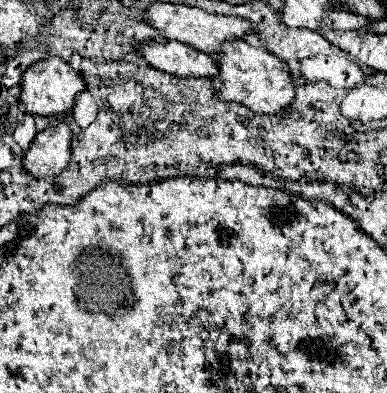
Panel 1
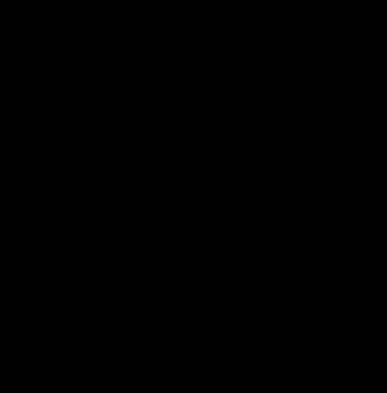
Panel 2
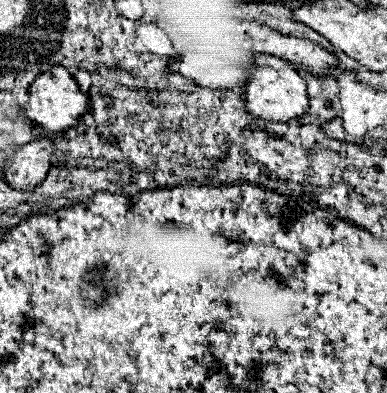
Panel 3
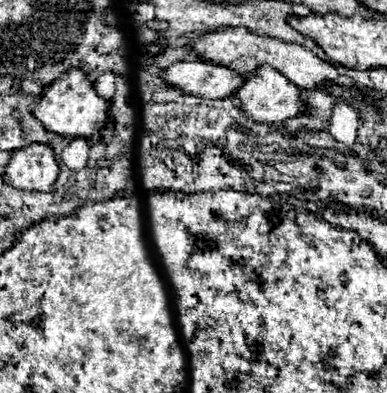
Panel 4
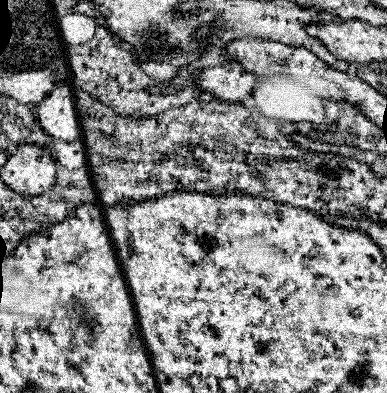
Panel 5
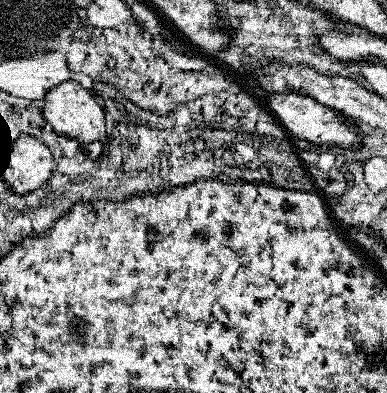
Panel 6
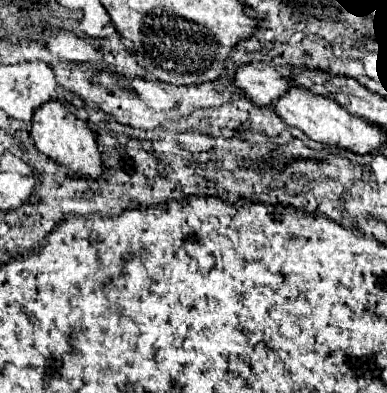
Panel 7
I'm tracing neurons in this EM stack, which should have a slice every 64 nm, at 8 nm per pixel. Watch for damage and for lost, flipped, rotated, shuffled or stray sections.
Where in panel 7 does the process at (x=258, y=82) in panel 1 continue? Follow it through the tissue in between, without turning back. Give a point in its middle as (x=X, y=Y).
(x=323, y=119)

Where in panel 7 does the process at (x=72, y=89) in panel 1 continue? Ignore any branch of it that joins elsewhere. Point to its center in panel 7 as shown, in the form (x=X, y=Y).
(x=58, y=133)

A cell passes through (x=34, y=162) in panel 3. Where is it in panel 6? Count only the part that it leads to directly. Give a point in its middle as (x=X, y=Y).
(x=28, y=166)

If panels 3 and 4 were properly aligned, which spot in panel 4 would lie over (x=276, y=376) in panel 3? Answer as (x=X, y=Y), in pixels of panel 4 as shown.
(x=259, y=379)

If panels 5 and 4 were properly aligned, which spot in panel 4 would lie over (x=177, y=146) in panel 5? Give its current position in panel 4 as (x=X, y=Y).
(x=168, y=146)

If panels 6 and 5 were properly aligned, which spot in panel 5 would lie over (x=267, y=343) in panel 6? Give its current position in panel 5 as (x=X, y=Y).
(x=247, y=357)

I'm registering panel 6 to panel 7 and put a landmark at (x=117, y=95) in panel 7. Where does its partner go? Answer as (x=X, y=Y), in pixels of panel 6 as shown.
(x=130, y=83)

